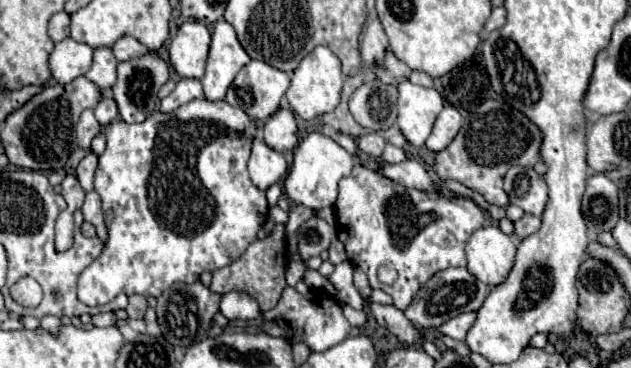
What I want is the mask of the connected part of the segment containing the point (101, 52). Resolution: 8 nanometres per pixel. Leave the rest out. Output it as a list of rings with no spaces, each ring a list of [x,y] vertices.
[[[96,49],[92,69],[86,73],[86,77],[96,83],[100,91],[112,89],[112,85],[116,85],[116,65],[118,61],[110,49]]]

